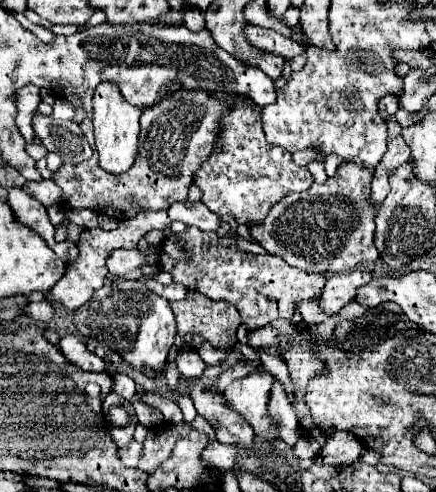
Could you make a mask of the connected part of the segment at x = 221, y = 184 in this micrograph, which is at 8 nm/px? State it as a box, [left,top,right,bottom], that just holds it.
[194,102,314,222]

